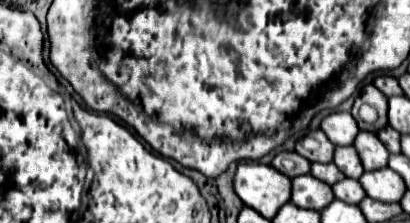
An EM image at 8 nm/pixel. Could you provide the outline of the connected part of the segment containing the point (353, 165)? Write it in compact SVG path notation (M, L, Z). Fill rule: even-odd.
M336 147L334 163L346 177L358 179L364 173L364 167L360 165L360 157L354 147Z

